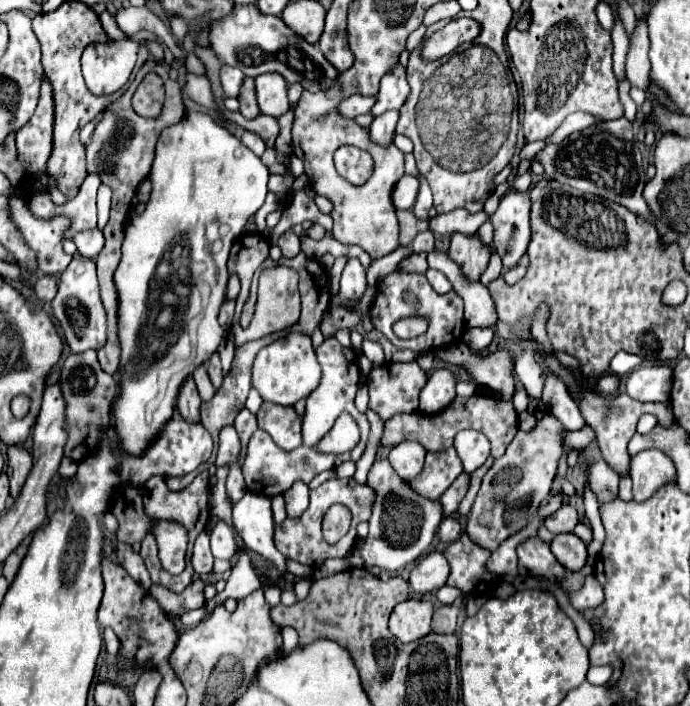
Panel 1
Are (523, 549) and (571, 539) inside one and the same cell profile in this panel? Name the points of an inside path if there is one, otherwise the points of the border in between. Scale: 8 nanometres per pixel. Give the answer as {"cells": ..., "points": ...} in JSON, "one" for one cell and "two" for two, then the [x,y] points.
{"cells":"two","points":[[550,543],[553,555],[565,569],[573,570],[574,572],[581,570],[587,564],[588,557]]}

